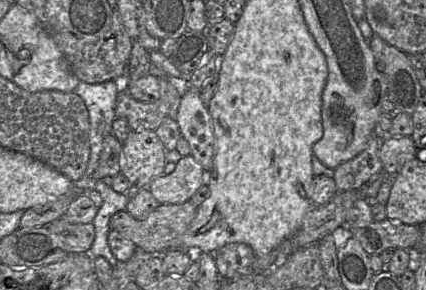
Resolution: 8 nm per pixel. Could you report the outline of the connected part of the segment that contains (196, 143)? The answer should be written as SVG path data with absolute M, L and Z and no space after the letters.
M189 89L182 92L175 120L179 125L181 136L184 137L190 145L191 155L205 171L210 172L215 155L215 136L210 113L207 106L201 100L200 92Z

